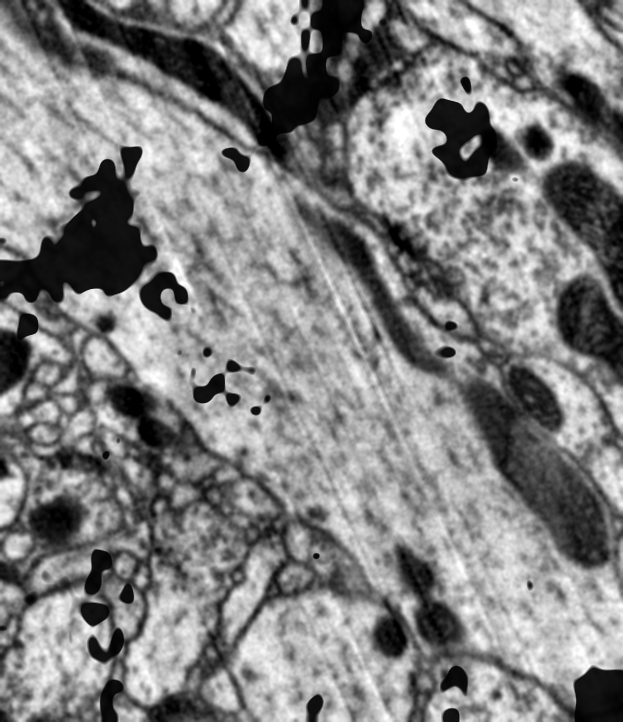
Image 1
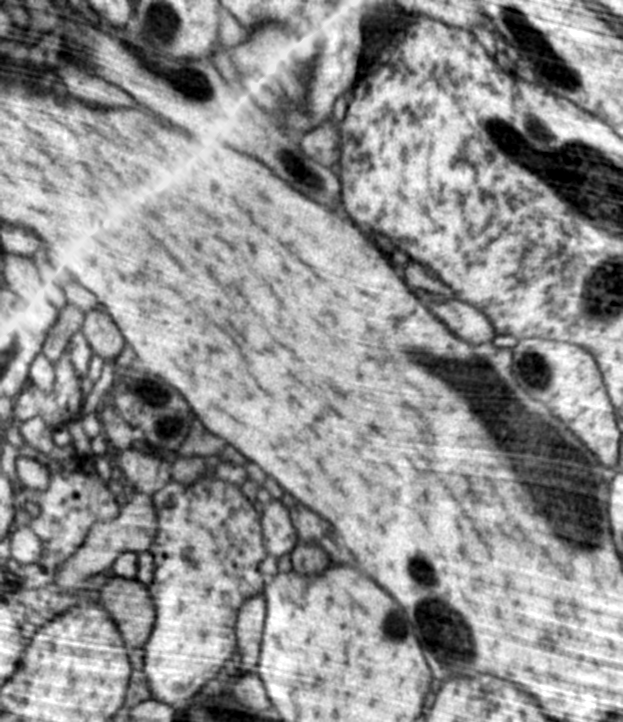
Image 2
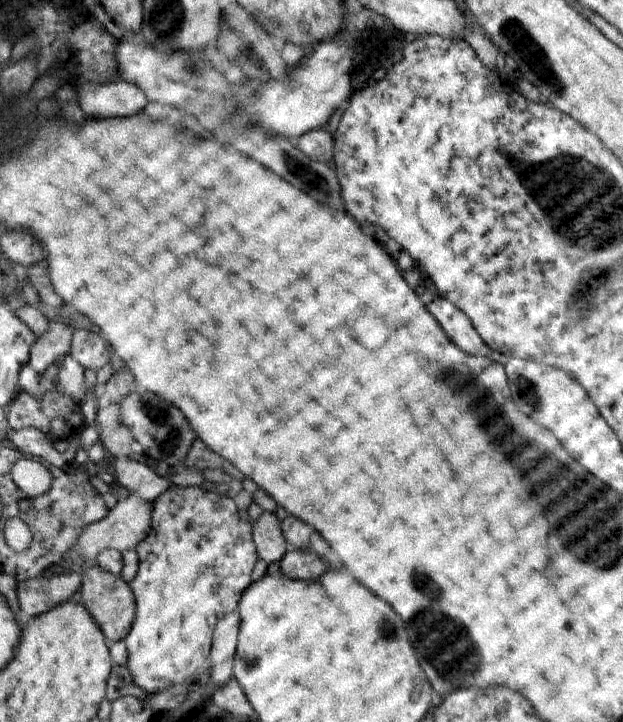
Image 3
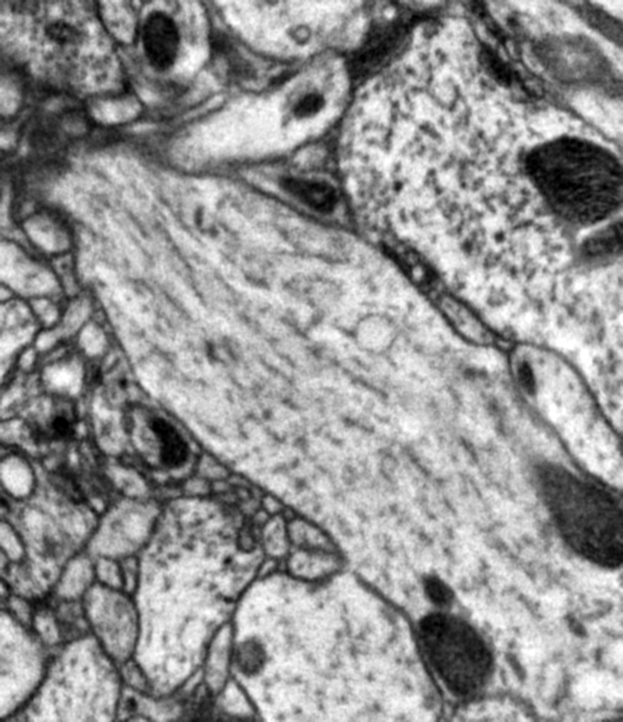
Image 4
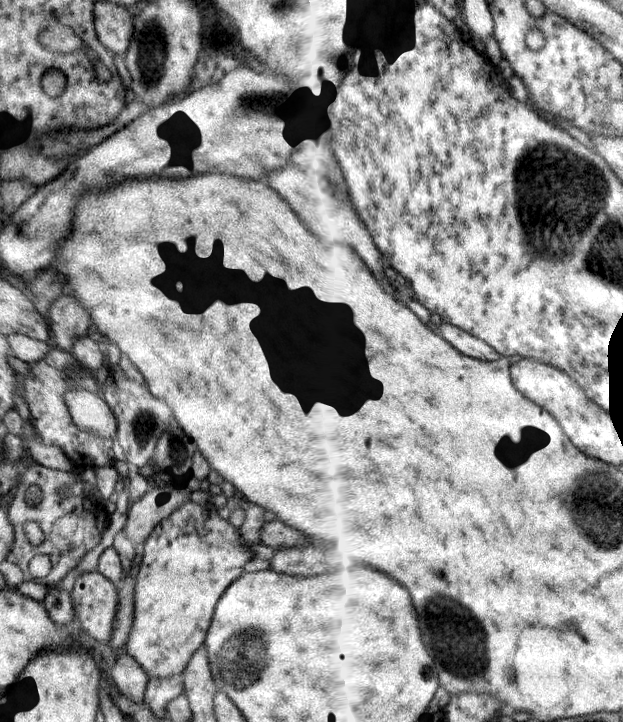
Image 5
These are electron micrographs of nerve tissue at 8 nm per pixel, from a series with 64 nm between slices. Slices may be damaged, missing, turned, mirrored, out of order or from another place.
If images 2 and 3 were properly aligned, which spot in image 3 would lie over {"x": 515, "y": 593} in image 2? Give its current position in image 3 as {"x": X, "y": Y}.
{"x": 522, "y": 603}

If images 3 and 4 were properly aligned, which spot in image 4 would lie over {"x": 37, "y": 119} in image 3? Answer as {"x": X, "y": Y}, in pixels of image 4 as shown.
{"x": 40, "y": 114}

